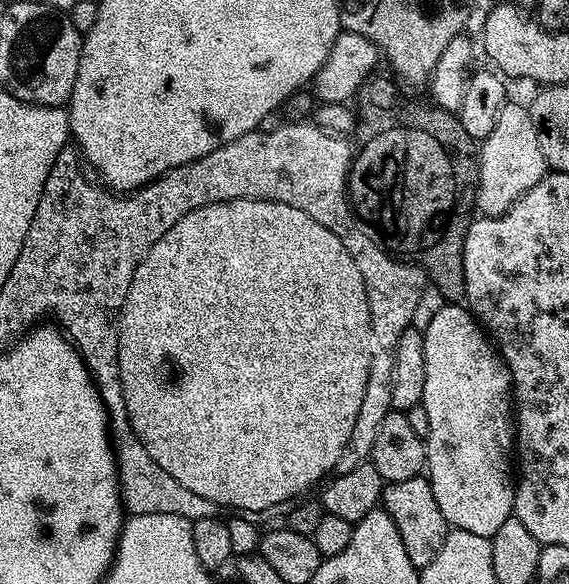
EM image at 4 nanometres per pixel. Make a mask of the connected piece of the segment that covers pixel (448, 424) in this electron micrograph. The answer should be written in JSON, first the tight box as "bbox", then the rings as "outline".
{"bbox":[421,303,515,538],"outline":[[[446,303],[439,314],[431,321],[431,326],[423,329],[425,333],[425,353],[427,354],[427,382],[423,386],[421,403],[427,410],[427,422],[431,429],[431,438],[425,440],[425,455],[431,458],[431,467],[427,472],[427,479],[431,490],[435,490],[435,502],[439,502],[439,510],[443,510],[443,518],[448,520],[453,528],[471,530],[471,534],[492,538],[495,530],[503,526],[513,516],[513,494],[515,491],[515,405],[513,403],[513,376],[501,353],[491,343],[490,337],[483,331],[478,319],[469,311],[468,307],[460,303]]]}

